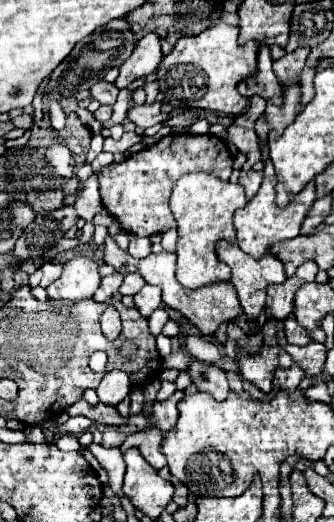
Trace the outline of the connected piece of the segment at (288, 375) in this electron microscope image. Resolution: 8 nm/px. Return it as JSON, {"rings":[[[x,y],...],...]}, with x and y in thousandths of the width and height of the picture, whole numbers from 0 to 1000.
{"rings":[[[880,692],[862,707],[829,705],[820,713],[820,728],[817,728],[817,751],[835,749],[838,745],[850,745],[853,749],[880,749],[886,745],[886,738],[898,738],[898,730],[910,726],[910,718],[916,718],[916,711],[910,707],[898,707],[898,699],[892,699],[892,692]]]}

